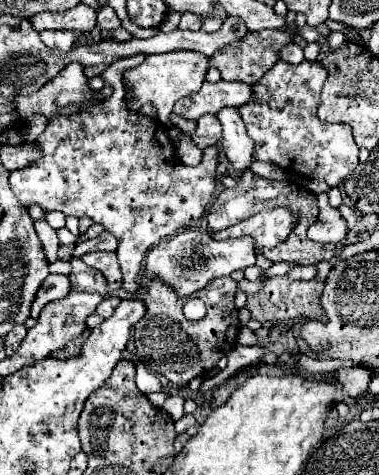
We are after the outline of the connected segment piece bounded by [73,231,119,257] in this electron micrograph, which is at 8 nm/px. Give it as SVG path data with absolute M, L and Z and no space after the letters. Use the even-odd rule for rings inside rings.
M103 231L103 233L101 233L99 237L95 237L95 239L87 239L87 241L83 241L83 243L77 243L73 257L81 257L81 255L85 255L87 251L115 251L117 245L119 245L117 237L115 237L113 233L109 233L109 231Z

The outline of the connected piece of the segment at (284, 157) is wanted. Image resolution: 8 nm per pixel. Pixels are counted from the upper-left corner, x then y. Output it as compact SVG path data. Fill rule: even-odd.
M305 59L299 65L277 61L253 85L253 99L239 107L239 115L255 141L255 159L275 163L281 169L295 169L307 179L319 179L335 187L355 171L359 149L349 127L321 123L315 115L325 77L327 71L317 61Z

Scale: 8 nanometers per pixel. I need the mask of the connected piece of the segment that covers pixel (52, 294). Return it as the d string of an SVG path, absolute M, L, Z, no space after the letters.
M49 275L49 277L43 281L43 287L39 287L39 291L37 291L35 303L33 303L33 307L31 307L31 317L37 319L39 311L43 309L43 305L45 305L47 301L59 299L59 297L67 295L69 291L71 291L71 285L69 285L67 275Z

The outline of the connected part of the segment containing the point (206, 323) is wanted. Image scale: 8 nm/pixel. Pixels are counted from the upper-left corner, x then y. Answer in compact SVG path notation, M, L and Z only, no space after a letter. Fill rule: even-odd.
M231 277L213 279L207 283L207 287L191 295L205 301L207 315L201 321L187 321L183 315L183 303L187 299L179 297L171 285L153 281L147 291L135 291L133 297L139 297L147 303L147 315L133 329L133 343L141 363L147 365L153 373L171 381L175 387L185 387L191 379L203 376L206 369L213 369L223 353L233 347L235 335L239 331L237 309L233 303L235 293L237 281Z

